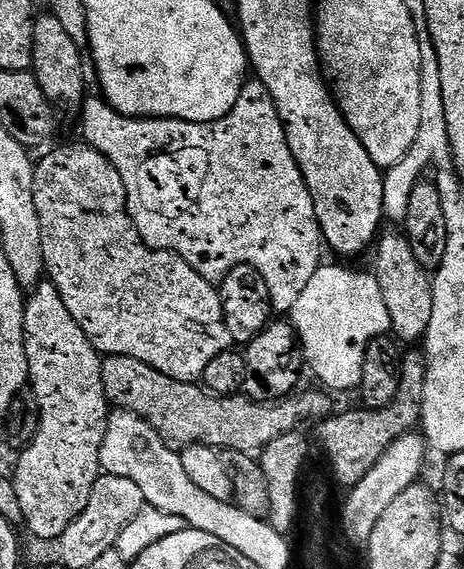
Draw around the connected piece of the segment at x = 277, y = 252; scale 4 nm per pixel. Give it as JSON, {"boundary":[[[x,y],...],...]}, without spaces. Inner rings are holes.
{"boundary":[[[257,78],[248,79],[233,110],[208,124],[123,116],[95,96],[88,95],[81,105],[82,139],[117,166],[127,191],[127,213],[143,241],[160,252],[175,252],[185,258],[201,278],[216,286],[223,283],[229,270],[242,264],[253,266],[269,286],[272,309],[279,314],[291,313],[309,278],[324,263],[325,245],[309,186],[305,186],[293,150],[289,150],[285,126],[267,87]]]}

